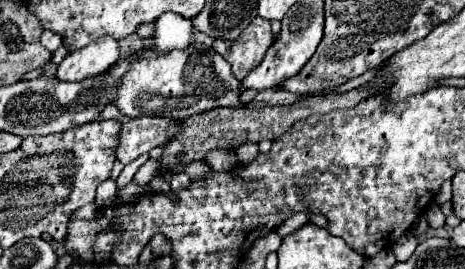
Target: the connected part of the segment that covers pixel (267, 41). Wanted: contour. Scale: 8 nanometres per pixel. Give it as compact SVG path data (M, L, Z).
M257 17L236 40L214 40L212 48L232 64L232 72L238 80L256 68L268 46L274 42L268 20Z

